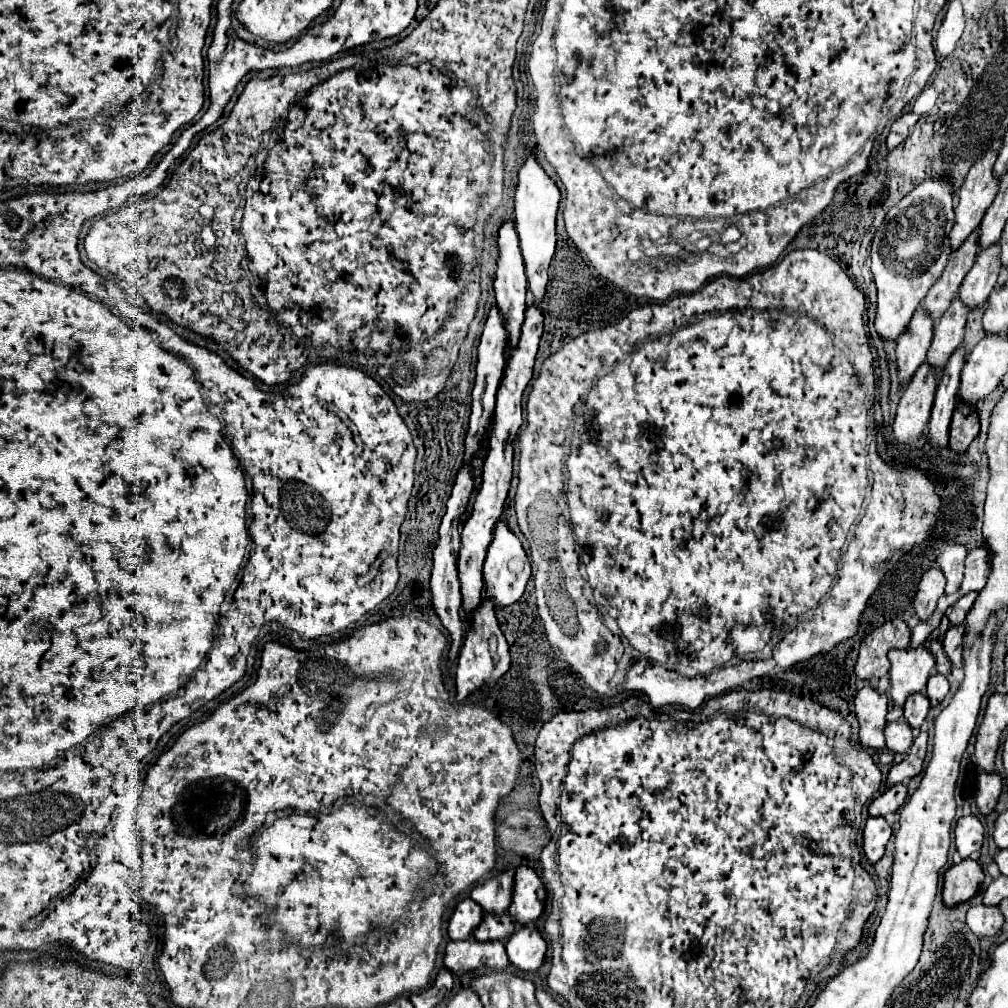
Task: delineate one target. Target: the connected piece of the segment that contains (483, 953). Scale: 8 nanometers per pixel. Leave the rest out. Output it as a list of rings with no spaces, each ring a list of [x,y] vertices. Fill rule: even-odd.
[[[470,938],[468,942],[448,942],[446,954],[444,954],[446,968],[456,976],[464,976],[468,972],[480,970],[480,968],[498,968],[504,970],[510,966],[506,948],[502,942],[476,942]]]

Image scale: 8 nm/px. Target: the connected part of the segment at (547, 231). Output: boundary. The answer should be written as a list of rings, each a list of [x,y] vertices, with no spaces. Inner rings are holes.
[[[528,158],[526,164],[518,172],[518,188],[516,188],[516,232],[520,238],[520,248],[526,264],[528,274],[528,288],[536,304],[544,300],[546,284],[548,284],[548,266],[556,252],[556,214],[558,214],[558,202],[560,202],[560,190],[558,186],[546,176],[546,172],[540,168],[540,164],[534,158]]]

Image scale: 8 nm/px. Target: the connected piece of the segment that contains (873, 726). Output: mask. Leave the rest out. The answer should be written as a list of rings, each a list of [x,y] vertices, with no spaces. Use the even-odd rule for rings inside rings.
[[[872,688],[858,690],[854,698],[854,712],[860,724],[858,742],[860,746],[880,750],[886,746],[884,728],[886,728],[886,712],[888,712],[888,698]]]

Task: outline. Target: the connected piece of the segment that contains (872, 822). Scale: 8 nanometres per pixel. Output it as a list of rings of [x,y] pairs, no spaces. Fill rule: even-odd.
[[[868,818],[864,828],[862,850],[870,864],[876,864],[884,856],[890,836],[892,836],[892,828],[884,818]]]

